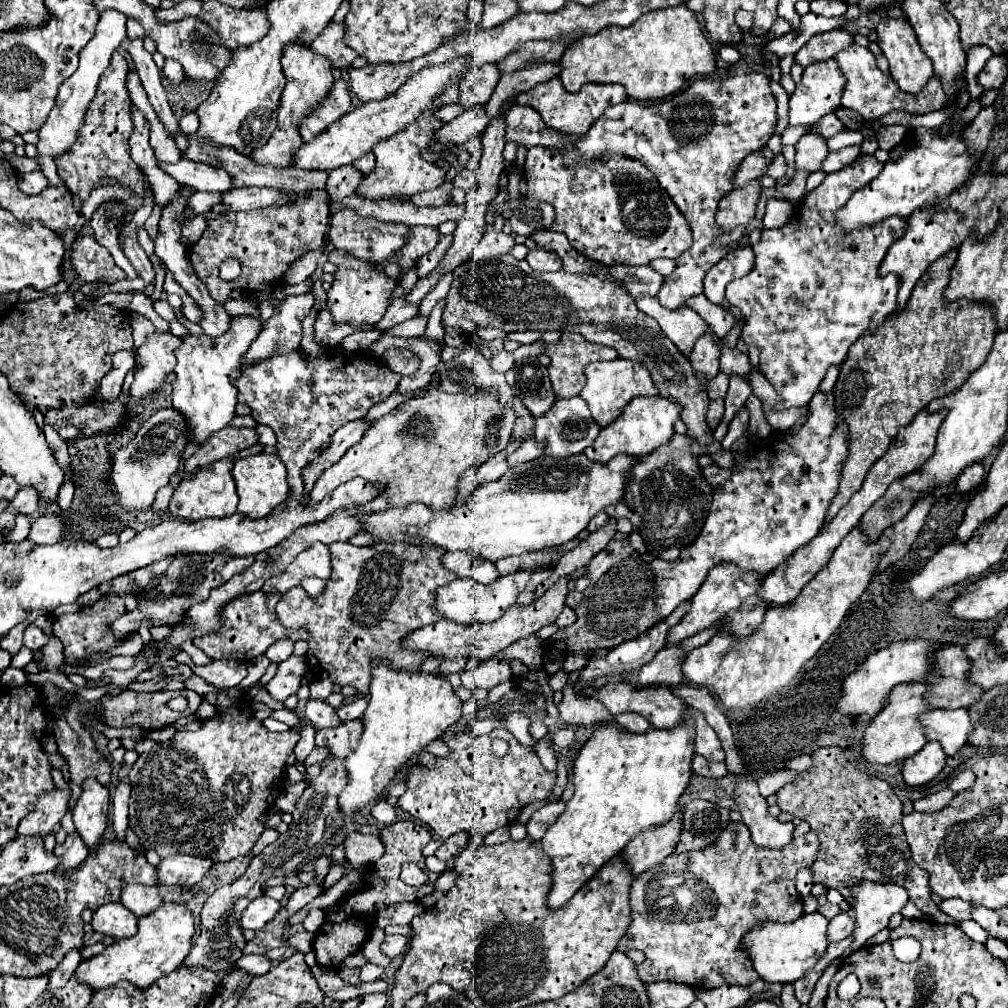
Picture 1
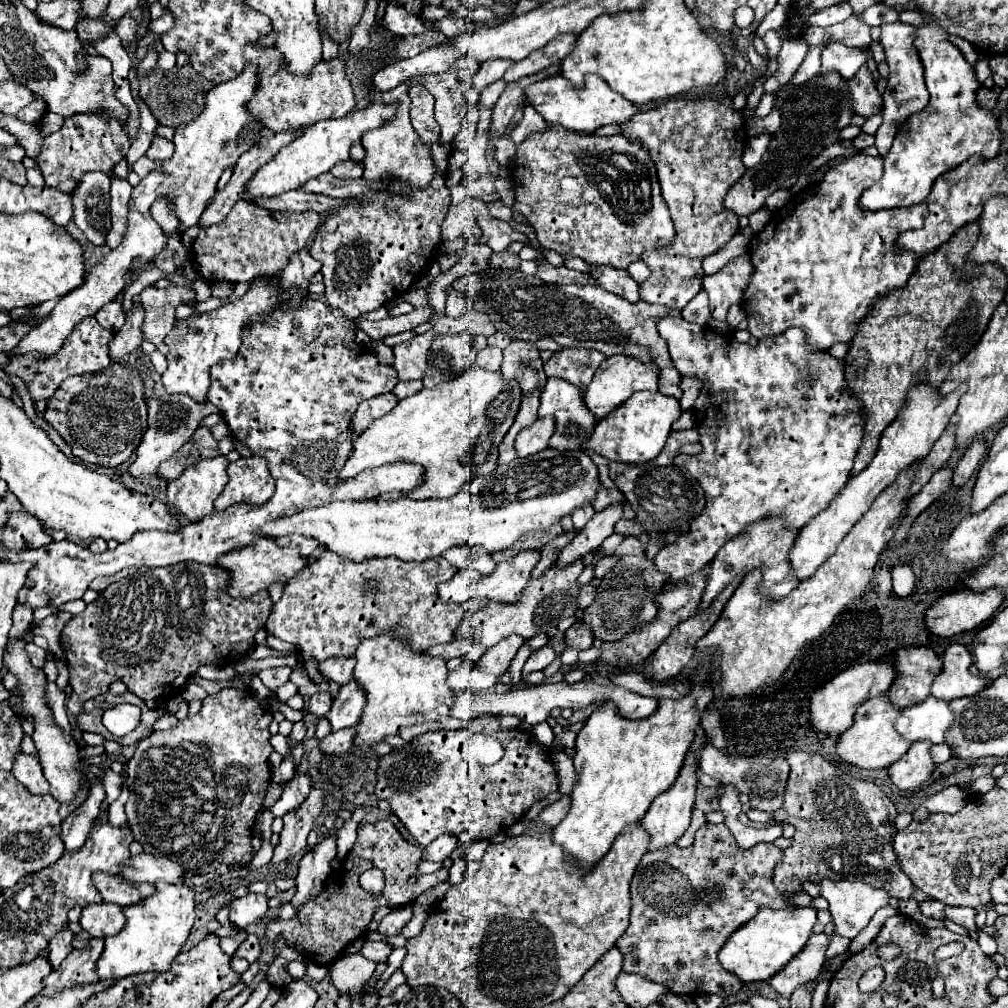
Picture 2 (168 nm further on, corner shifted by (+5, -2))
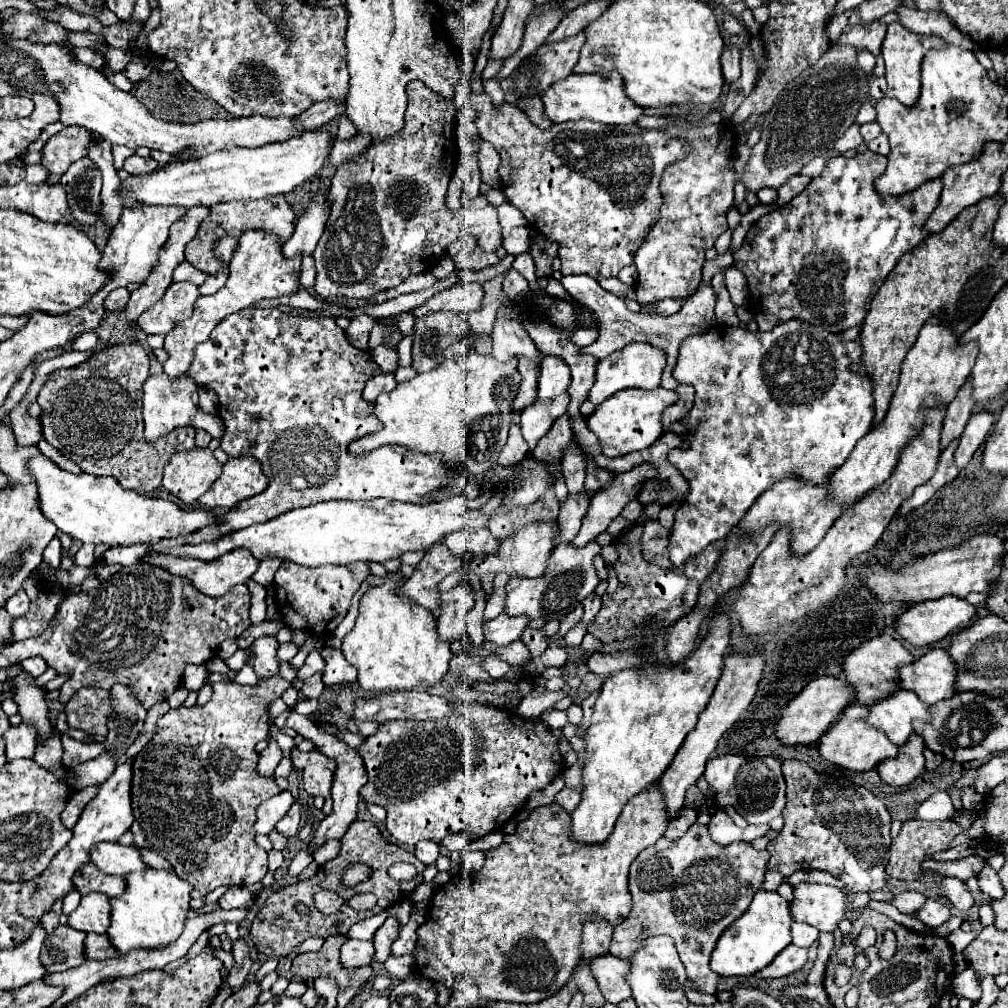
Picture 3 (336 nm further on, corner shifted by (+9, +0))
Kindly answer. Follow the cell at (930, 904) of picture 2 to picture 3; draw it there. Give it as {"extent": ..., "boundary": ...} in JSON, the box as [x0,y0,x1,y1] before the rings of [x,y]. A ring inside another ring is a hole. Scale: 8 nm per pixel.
{"extent":[891,893,927,913],"boundary":[[[899,893],[899,895],[895,895],[895,899],[891,901],[901,913],[917,913],[921,907],[923,907],[923,903],[927,901],[927,897],[925,895],[921,895],[921,893]]]}

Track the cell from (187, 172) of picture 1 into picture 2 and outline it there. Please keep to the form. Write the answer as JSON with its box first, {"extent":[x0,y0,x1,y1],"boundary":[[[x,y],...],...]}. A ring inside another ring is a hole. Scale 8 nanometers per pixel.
{"extent":[133,155,161,179],"boundary":[[[145,155],[139,159],[139,161],[135,161],[133,163],[133,171],[139,175],[141,179],[147,177],[151,171],[155,171],[155,169],[159,169],[161,167],[161,163],[159,161],[151,161],[151,159],[147,159]]]}

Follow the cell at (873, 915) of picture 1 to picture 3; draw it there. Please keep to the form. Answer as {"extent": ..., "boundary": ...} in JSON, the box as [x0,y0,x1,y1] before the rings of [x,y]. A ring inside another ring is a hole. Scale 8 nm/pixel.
{"extent":[793,883,849,931],"boundary":[[[801,883],[793,891],[793,917],[817,927],[819,931],[835,931],[839,921],[847,915],[849,899],[839,887]]]}

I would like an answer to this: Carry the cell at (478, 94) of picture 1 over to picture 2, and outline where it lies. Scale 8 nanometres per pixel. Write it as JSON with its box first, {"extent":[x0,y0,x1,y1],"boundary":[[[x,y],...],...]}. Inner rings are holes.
{"extent":[473,59,511,91],"boundary":[[[487,59],[481,63],[477,75],[473,77],[473,85],[481,91],[487,85],[491,85],[493,81],[503,77],[503,71],[507,71],[507,67],[511,67],[511,59]]]}

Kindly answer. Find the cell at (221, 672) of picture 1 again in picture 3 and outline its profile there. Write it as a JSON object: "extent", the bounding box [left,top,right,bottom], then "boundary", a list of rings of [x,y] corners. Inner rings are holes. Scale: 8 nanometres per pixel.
{"extent":[133,677,291,897],"boundary":[[[271,677],[259,681],[255,687],[239,683],[213,683],[213,699],[203,707],[179,707],[171,709],[157,721],[157,729],[149,745],[133,759],[133,825],[135,847],[151,849],[163,855],[181,879],[193,885],[191,897],[203,897],[221,885],[255,885],[267,873],[267,851],[255,845],[253,823],[255,809],[269,797],[279,793],[277,783],[257,775],[257,751],[255,745],[269,735],[267,705],[279,697],[291,683],[283,677]]]}

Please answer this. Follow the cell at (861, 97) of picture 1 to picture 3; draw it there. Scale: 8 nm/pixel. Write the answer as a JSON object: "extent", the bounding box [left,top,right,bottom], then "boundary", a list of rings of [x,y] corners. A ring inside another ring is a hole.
{"extent":[857,51,875,75],"boundary":[[[863,51],[863,53],[857,55],[857,63],[859,63],[859,69],[861,69],[865,75],[871,75],[871,73],[873,73],[873,67],[875,67],[875,57],[869,55],[867,51]]]}

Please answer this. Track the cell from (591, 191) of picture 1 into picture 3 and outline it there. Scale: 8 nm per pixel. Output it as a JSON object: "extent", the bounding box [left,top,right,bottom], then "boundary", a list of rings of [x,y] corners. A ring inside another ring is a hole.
{"extent":[469,93,687,279],"boundary":[[[471,93],[469,105],[477,109],[475,125],[481,137],[493,143],[501,155],[499,175],[507,201],[525,215],[531,227],[559,245],[563,275],[587,273],[593,279],[597,275],[617,277],[623,267],[633,263],[635,249],[661,217],[659,179],[671,161],[677,161],[687,153],[683,141],[663,137],[663,133],[655,129],[641,129],[637,125],[603,125],[587,119],[553,123],[549,129],[539,129],[529,121],[527,113],[515,105],[505,103],[495,109],[485,93]]]}

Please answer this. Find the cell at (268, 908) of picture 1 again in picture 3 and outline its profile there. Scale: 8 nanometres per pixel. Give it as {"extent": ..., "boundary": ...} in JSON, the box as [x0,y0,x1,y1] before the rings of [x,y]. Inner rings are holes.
{"extent":[219,887,257,911],"boundary":[[[231,887],[219,899],[219,907],[225,909],[225,911],[231,911],[231,909],[253,909],[255,903],[257,903],[257,897],[247,887]]]}

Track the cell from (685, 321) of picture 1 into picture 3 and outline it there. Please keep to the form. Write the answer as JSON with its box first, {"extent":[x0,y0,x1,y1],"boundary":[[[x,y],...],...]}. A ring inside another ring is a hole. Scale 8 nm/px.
{"extent":[669,319,875,567],"boundary":[[[791,319],[787,323],[781,323],[777,327],[773,327],[769,333],[749,333],[743,327],[729,327],[729,325],[717,325],[705,333],[697,333],[697,335],[689,335],[681,341],[679,347],[679,357],[677,357],[677,365],[673,369],[673,377],[681,383],[689,383],[695,387],[695,401],[691,411],[681,419],[681,425],[687,429],[683,433],[683,441],[689,443],[687,449],[673,449],[669,453],[669,461],[683,473],[683,477],[689,481],[691,491],[685,499],[685,503],[677,509],[675,513],[675,525],[671,529],[671,537],[669,537],[669,559],[673,563],[673,567],[681,567],[685,565],[691,557],[695,557],[697,553],[701,553],[707,545],[711,545],[717,539],[725,539],[731,529],[741,521],[741,517],[747,513],[747,509],[757,501],[757,497],[771,489],[777,481],[795,475],[795,479],[801,479],[805,483],[813,483],[819,485],[823,483],[835,469],[839,469],[849,453],[853,451],[855,443],[869,433],[875,409],[873,409],[873,397],[871,397],[871,381],[867,381],[865,377],[859,377],[859,373],[851,373],[849,365],[859,361],[859,341],[841,341],[839,333],[831,333],[827,329],[819,329],[813,327],[809,323],[803,323],[799,319]]]}

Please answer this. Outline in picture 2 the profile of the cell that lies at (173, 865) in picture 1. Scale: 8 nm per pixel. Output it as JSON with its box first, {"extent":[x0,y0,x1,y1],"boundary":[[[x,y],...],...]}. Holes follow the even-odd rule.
{"extent":[119,853,185,885],"boundary":[[[139,853],[131,855],[131,863],[127,863],[127,867],[123,867],[123,873],[119,875],[131,883],[151,883],[151,885],[155,881],[181,883],[185,869],[167,857]]]}

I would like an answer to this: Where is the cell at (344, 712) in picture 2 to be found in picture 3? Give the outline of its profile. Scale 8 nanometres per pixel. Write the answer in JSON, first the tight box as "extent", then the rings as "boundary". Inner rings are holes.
{"extent":[321,649,357,687],"boundary":[[[321,649],[321,655],[325,659],[325,671],[323,671],[323,683],[327,687],[343,687],[353,685],[357,681],[357,669],[349,665],[341,651],[337,649]]]}

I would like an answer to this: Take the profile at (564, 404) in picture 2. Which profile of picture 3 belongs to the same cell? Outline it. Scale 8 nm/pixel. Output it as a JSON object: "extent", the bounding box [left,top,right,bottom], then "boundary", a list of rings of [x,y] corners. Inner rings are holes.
{"extent":[539,357,571,399],"boundary":[[[543,357],[539,369],[539,399],[551,399],[569,391],[571,373],[567,365],[563,365],[563,361],[559,361],[557,357]]]}

